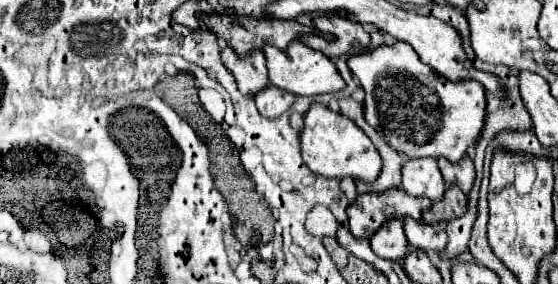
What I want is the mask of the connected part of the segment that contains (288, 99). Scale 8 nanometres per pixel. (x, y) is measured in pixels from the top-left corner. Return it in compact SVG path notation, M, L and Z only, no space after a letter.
M266 86L262 92L254 94L254 102L256 102L256 108L262 116L278 118L280 114L284 114L292 106L294 94L280 90L276 86Z

